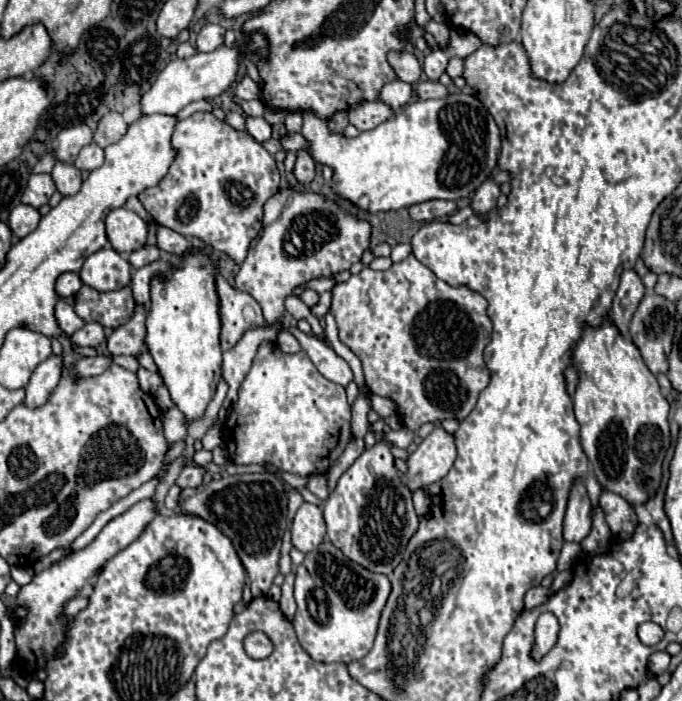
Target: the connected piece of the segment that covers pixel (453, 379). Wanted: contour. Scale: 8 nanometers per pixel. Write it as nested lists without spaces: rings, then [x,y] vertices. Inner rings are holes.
[[[410,254],[386,272],[376,272],[366,266],[360,274],[352,274],[350,280],[336,284],[332,288],[330,312],[336,318],[340,342],[362,362],[368,390],[394,400],[400,422],[412,432],[418,432],[426,422],[440,422],[444,418],[464,420],[476,406],[478,394],[488,386],[490,370],[484,364],[484,348],[492,332],[492,322],[486,308],[488,302],[484,296],[468,286],[448,286]]]

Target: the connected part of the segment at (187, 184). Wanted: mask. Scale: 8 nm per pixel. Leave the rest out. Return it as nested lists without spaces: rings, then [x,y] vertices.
[[[194,112],[192,116],[180,120],[172,136],[172,146],[178,150],[172,168],[160,180],[160,184],[138,194],[140,202],[154,222],[168,226],[186,238],[196,238],[204,244],[212,244],[212,248],[226,252],[236,264],[242,264],[252,238],[262,228],[264,202],[280,190],[280,174],[274,156],[266,152],[264,146],[258,144],[248,132],[234,130],[226,122],[214,118],[210,112]]]

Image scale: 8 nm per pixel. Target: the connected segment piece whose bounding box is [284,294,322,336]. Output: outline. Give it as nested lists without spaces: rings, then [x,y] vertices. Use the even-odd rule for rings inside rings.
[[[294,294],[286,296],[284,306],[286,306],[286,310],[288,310],[296,320],[306,318],[306,320],[312,324],[312,330],[314,330],[314,334],[316,334],[316,336],[318,336],[318,334],[322,334],[322,326],[318,324],[316,316],[314,316],[314,314],[310,314],[310,308],[308,308],[308,306],[298,298],[298,296],[294,296]]]

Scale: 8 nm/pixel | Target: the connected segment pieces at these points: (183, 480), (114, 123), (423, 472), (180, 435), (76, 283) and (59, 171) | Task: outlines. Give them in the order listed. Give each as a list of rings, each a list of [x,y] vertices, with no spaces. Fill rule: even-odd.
[[[196,466],[196,468],[182,468],[180,476],[176,478],[176,484],[180,488],[196,488],[202,484],[202,476],[204,476],[204,468]]]
[[[108,112],[96,126],[94,130],[94,142],[102,148],[106,148],[108,144],[114,144],[116,140],[120,140],[120,136],[124,136],[124,132],[128,130],[128,124],[124,122],[122,114],[118,112]]]
[[[442,426],[422,440],[408,458],[408,488],[420,490],[442,480],[456,460],[454,434]]]
[[[178,408],[168,410],[168,414],[164,416],[164,434],[166,434],[168,445],[174,446],[176,442],[184,440],[186,432],[188,432],[188,420],[186,420],[186,416]]]
[[[64,272],[56,280],[56,294],[60,298],[70,298],[82,288],[82,280],[76,272]]]
[[[56,162],[54,170],[52,170],[52,180],[54,180],[54,184],[62,196],[72,196],[80,190],[82,172],[76,166]]]

